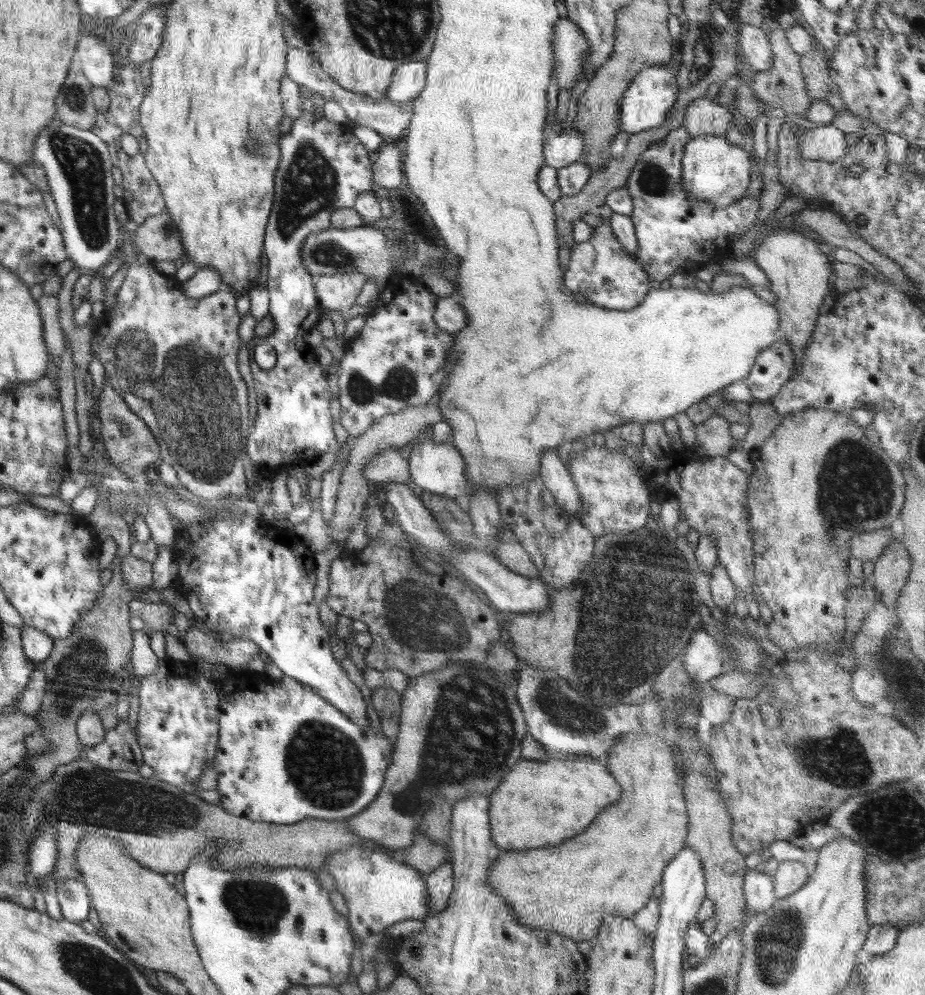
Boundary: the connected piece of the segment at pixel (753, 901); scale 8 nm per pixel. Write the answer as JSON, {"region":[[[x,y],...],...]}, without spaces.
{"region":[[[759,868],[747,870],[743,878],[743,890],[748,913],[764,912],[776,902],[773,880],[773,876],[762,872]]]}

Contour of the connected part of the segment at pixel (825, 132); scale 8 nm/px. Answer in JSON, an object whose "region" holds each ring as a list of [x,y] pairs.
{"region":[[[830,124],[806,129],[798,141],[800,158],[804,160],[845,160],[847,146],[846,133]]]}

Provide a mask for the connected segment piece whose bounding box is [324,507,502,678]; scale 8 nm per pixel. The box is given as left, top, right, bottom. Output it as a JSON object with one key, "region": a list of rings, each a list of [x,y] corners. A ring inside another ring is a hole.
{"region":[[[389,508],[385,509],[386,522],[382,533],[358,552],[346,551],[346,557],[335,558],[330,564],[329,593],[325,603],[339,615],[361,620],[368,625],[373,643],[365,651],[365,662],[372,669],[386,671],[396,668],[408,678],[418,677],[450,661],[486,662],[488,647],[500,640],[502,624],[468,581],[460,581],[448,574],[442,562],[434,562],[420,550],[412,548],[408,533],[397,524]]]}

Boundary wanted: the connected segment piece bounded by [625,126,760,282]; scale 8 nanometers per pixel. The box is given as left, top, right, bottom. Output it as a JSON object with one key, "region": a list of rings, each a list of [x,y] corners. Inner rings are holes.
{"region":[[[682,126],[652,144],[640,155],[625,184],[633,202],[630,218],[638,239],[640,266],[656,281],[669,280],[674,273],[696,274],[709,264],[731,258],[732,245],[746,236],[760,212],[760,199],[745,194],[726,207],[694,199],[682,185],[682,156],[692,138]]]}

